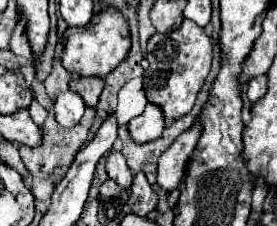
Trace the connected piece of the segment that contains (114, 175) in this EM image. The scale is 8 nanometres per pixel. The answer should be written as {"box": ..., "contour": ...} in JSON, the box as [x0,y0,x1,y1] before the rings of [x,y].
{"box":[106,151,132,189],"contour":[[[110,151],[108,153],[108,157],[106,157],[106,173],[108,173],[108,177],[112,181],[120,183],[122,187],[126,187],[126,189],[130,187],[132,173],[130,173],[130,169],[128,169],[128,165],[126,165],[120,151]]]}

